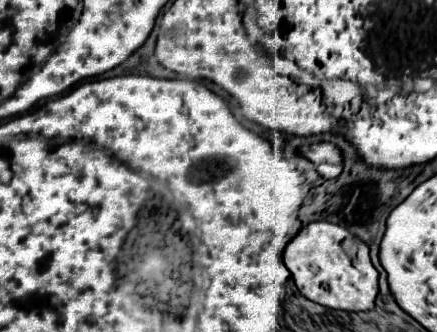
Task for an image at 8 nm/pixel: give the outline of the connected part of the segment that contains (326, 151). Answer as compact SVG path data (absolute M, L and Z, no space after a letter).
M319 142L319 144L303 144L299 146L299 154L305 156L309 162L313 164L321 164L321 162L327 162L327 164L341 164L341 154L339 150L329 144L329 142Z

